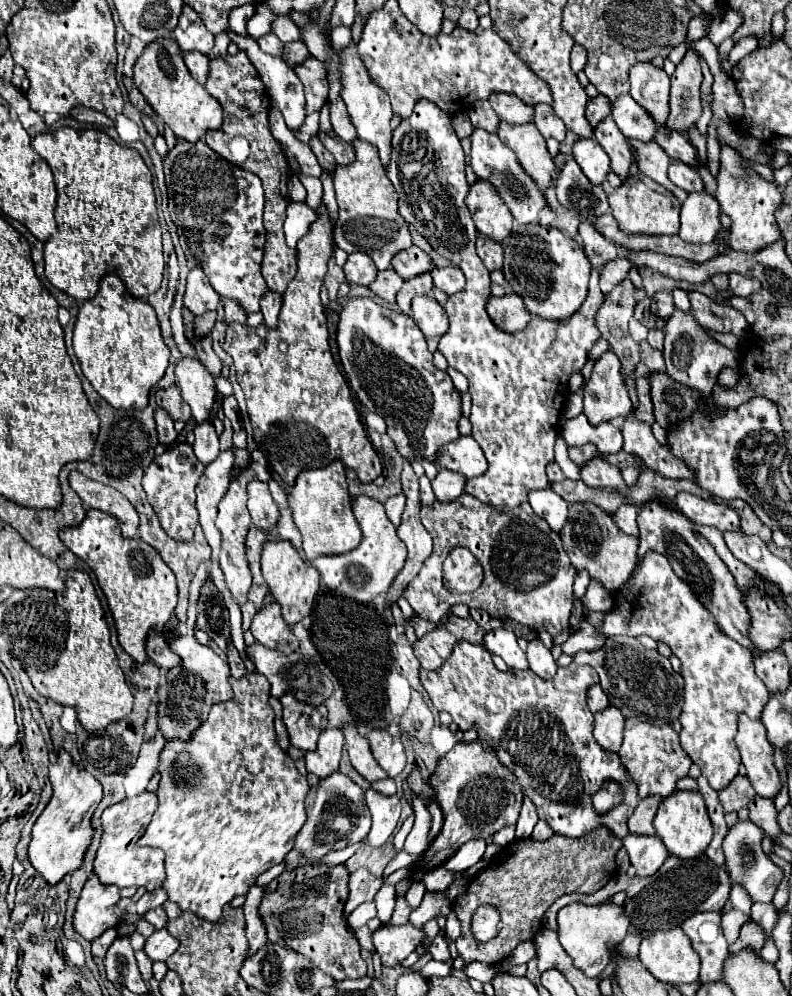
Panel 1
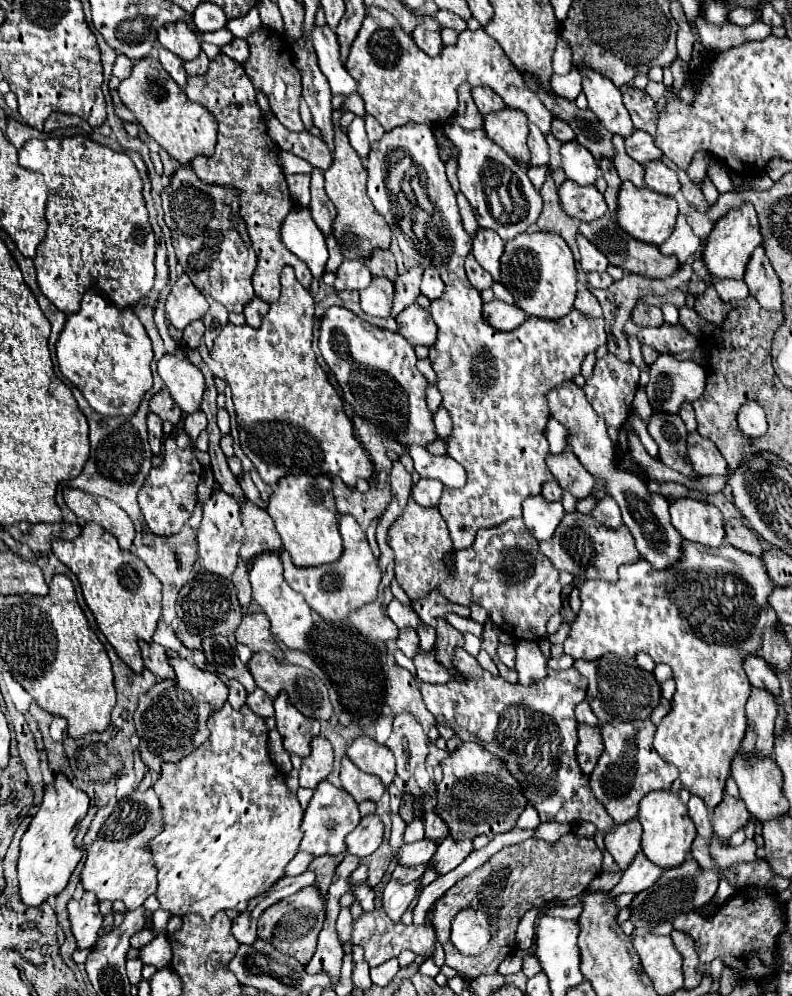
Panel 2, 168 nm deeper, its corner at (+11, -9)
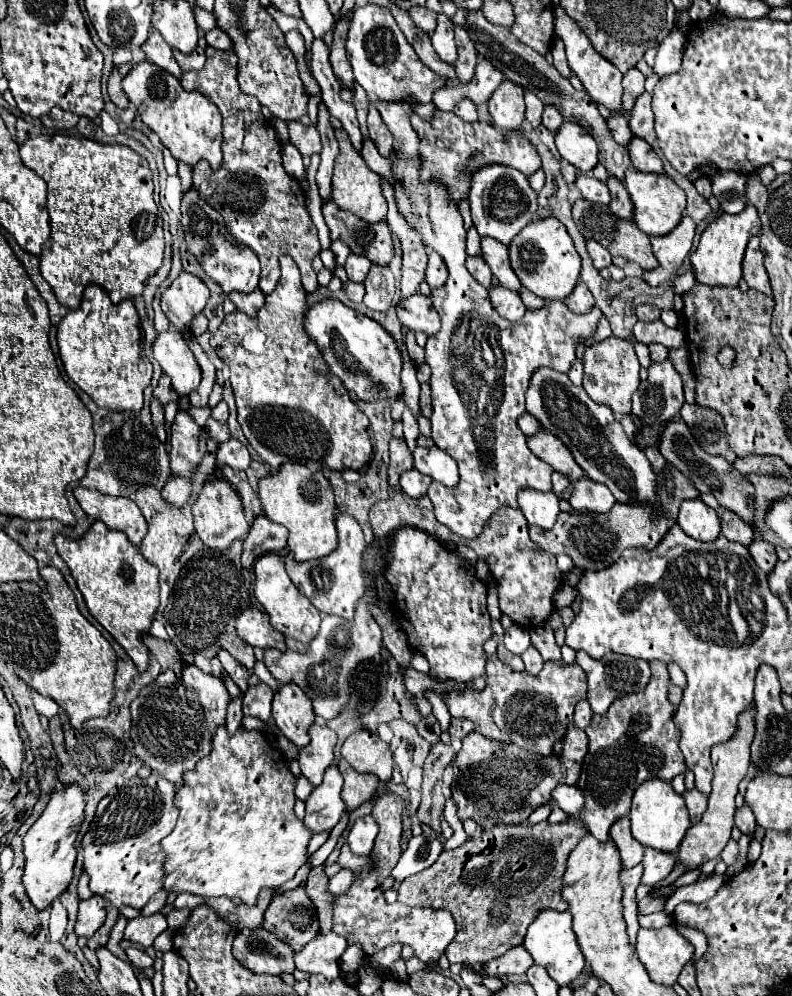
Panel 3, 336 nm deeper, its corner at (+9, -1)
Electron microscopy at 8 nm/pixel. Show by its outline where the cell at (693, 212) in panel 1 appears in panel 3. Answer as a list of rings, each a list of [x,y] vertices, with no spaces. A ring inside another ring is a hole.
[[[687,215],[679,221],[679,225],[671,233],[663,237],[651,237],[653,253],[659,259],[659,267],[655,271],[645,271],[643,279],[655,287],[667,281],[671,275],[675,275],[693,245],[693,237],[695,237],[695,223]]]

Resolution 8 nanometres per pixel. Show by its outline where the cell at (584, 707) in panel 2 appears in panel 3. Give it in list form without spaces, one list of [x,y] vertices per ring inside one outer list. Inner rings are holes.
[[[579,701],[579,703],[575,705],[575,719],[573,719],[575,725],[581,727],[581,729],[585,729],[585,727],[589,725],[591,717],[593,717],[593,711],[591,711],[591,707],[589,707],[589,701]]]

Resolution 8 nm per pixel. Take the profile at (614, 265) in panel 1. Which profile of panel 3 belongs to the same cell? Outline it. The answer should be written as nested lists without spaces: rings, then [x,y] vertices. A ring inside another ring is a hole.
[[[579,281],[577,283],[577,287],[573,289],[573,293],[565,299],[565,305],[571,309],[571,311],[575,311],[575,313],[579,313],[579,315],[583,315],[583,313],[589,313],[595,305],[593,305],[593,295],[589,293],[589,289]]]

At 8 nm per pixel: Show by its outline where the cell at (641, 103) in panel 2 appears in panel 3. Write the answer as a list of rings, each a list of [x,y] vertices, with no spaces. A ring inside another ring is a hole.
[[[643,93],[635,99],[635,105],[629,113],[629,127],[633,133],[641,139],[645,139],[649,145],[655,143],[655,131],[653,131],[653,111],[651,111],[651,95]]]

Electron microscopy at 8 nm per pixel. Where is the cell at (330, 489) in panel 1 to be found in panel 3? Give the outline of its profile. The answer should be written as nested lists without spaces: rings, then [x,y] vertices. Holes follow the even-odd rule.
[[[285,463],[275,475],[267,475],[259,481],[259,499],[263,503],[265,517],[289,529],[289,549],[297,561],[319,559],[337,549],[337,507],[333,499],[333,487],[321,471],[313,473],[305,465]]]

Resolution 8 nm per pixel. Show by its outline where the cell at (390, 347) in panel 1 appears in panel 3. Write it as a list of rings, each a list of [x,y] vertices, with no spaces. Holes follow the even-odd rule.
[[[323,299],[305,313],[305,329],[311,337],[315,337],[315,343],[319,345],[331,373],[343,381],[345,389],[353,391],[363,401],[403,401],[403,355],[399,343],[387,329],[383,329],[383,325],[369,319],[367,315],[357,313],[337,299]]]

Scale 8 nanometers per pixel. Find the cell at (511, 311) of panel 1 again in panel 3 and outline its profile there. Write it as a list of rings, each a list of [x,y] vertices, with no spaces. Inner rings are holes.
[[[491,287],[489,297],[491,297],[491,303],[493,303],[495,311],[507,321],[519,321],[523,317],[523,313],[527,311],[519,293],[515,293],[511,289]]]

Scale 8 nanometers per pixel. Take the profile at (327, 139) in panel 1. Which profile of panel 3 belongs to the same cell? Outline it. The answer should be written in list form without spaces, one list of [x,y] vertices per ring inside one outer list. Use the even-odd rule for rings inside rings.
[[[289,121],[287,129],[289,129],[289,143],[293,143],[301,155],[321,153],[319,131],[315,125],[303,125],[301,121]]]

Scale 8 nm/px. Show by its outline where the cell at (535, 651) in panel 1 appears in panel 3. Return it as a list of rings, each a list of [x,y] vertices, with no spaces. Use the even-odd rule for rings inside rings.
[[[533,645],[521,655],[521,659],[525,663],[525,671],[531,673],[531,675],[537,675],[543,669],[543,657],[541,657],[541,653]]]

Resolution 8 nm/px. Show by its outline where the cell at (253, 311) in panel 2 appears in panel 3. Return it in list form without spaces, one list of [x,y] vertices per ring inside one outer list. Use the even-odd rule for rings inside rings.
[[[255,289],[253,293],[231,293],[229,299],[237,305],[239,311],[243,311],[249,317],[255,317],[261,305],[265,303],[265,295],[259,289]]]

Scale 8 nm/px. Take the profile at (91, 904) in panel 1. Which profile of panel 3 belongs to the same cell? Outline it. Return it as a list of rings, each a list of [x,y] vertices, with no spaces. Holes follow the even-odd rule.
[[[99,895],[79,901],[79,913],[75,925],[75,933],[79,937],[91,937],[101,927],[101,921],[105,921],[105,905],[107,905],[105,899]]]

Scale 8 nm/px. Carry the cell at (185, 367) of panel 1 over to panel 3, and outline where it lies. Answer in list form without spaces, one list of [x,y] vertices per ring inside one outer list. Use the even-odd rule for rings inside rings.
[[[179,331],[159,333],[153,343],[153,357],[171,377],[171,383],[179,395],[189,395],[199,387],[201,367]]]

